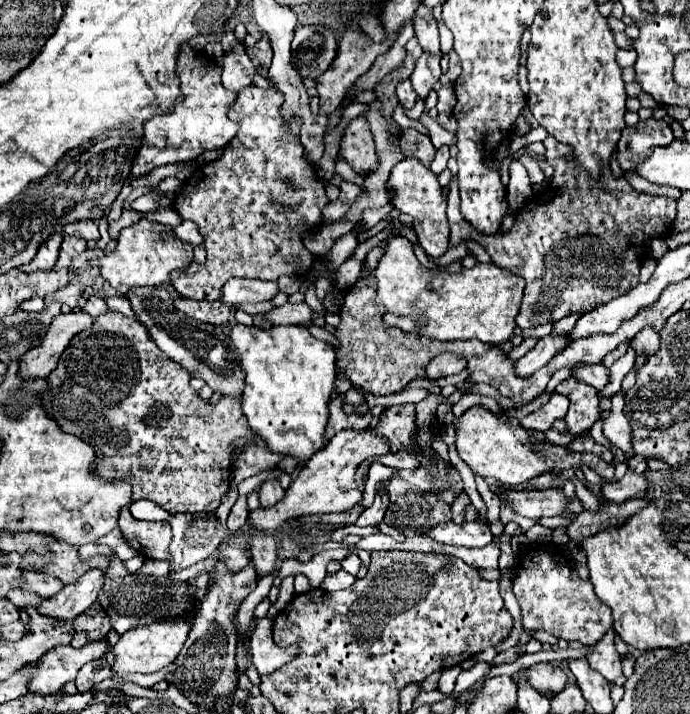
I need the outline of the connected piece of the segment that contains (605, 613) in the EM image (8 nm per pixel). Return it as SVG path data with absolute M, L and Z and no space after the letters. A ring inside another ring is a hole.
M533 549L521 559L513 577L513 593L519 599L521 607L521 623L523 631L519 637L519 657L523 657L525 643L531 641L535 631L547 631L565 641L581 641L583 645L597 643L609 627L613 627L611 609L601 603L601 599L593 591L591 581L583 581L569 561L561 555Z

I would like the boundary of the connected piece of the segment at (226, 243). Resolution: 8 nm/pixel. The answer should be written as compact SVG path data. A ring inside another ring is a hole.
M249 85L249 87L241 89L241 91L237 93L237 99L233 101L231 109L229 109L229 119L233 119L235 123L239 123L237 135L227 143L227 147L223 149L223 155L221 155L219 159L215 159L215 161L211 161L211 163L207 163L207 165L197 167L195 173L193 173L193 177L181 187L179 195L175 197L175 209L177 209L177 213L179 213L183 219L189 219L189 221L193 221L193 223L197 225L197 229L199 229L203 241L205 241L205 243L203 243L203 245L205 245L205 251L207 251L205 263L201 265L201 269L199 269L195 275L188 277L185 270L172 271L171 285L179 291L181 297L189 297L189 299L197 299L197 301L215 301L215 299L221 299L221 293L223 293L221 289L223 289L223 285L225 285L231 277L249 277L249 279L269 279L269 281L275 281L275 279L279 279L281 275L299 275L299 277L303 277L303 275L307 275L307 271L311 269L313 257L311 257L311 253L303 247L303 233L307 233L307 231L311 231L311 229L315 229L315 227L321 225L321 219L323 219L323 213L321 213L321 211L323 211L323 207L327 205L327 197L325 197L325 187L323 187L321 181L317 179L313 165L311 165L309 161L303 159L303 147L297 143L297 137L291 135L291 133L287 133L289 129L281 127L279 107L281 107L281 93L273 91L271 87L259 89L259 87L255 87L255 85ZM285 177L289 177L289 179L297 185L297 191L287 189Z

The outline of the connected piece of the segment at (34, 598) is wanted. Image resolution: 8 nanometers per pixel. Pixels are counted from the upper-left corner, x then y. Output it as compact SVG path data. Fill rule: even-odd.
M15 588L8 593L7 599L17 607L22 607L26 604L31 604L36 607L42 598L39 595Z

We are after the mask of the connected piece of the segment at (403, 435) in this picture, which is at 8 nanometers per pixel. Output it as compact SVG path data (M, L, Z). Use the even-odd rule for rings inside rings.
M397 405L389 407L387 413L381 415L377 431L391 441L391 453L397 453L401 447L411 445L415 437L415 405Z

